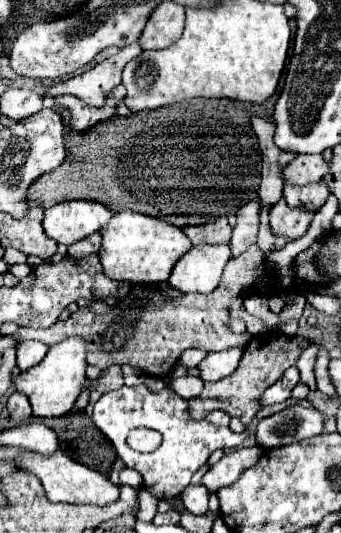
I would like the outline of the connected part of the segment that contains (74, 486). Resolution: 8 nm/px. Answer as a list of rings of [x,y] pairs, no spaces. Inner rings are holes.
[[[60,448],[50,454],[44,456],[40,452],[30,452],[30,450],[22,450],[20,456],[16,456],[16,466],[28,474],[38,476],[38,480],[42,482],[46,496],[50,502],[68,502],[68,504],[96,504],[96,506],[104,506],[110,504],[118,498],[118,486],[114,486],[104,474],[82,466],[80,462],[72,460],[68,454],[64,454]]]

